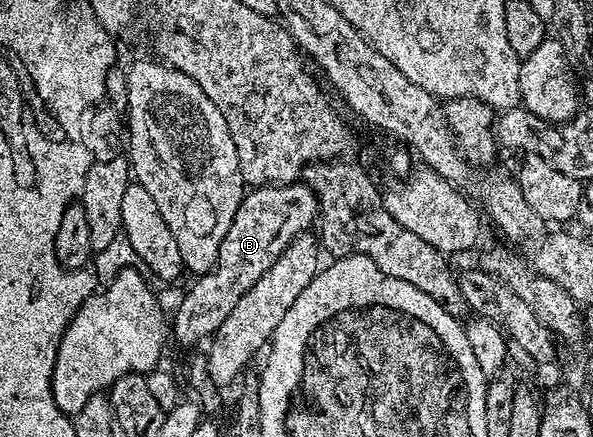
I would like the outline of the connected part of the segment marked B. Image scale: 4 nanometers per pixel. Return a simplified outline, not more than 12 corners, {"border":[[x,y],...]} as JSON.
{"border":[[307,183],[245,194],[170,327],[192,347],[317,222]]}

